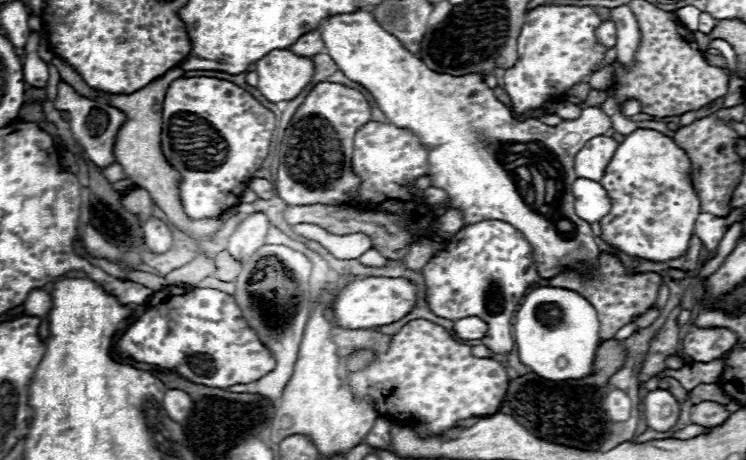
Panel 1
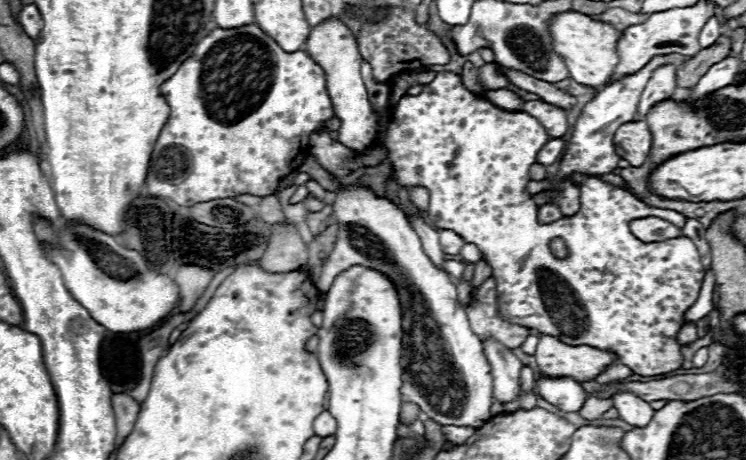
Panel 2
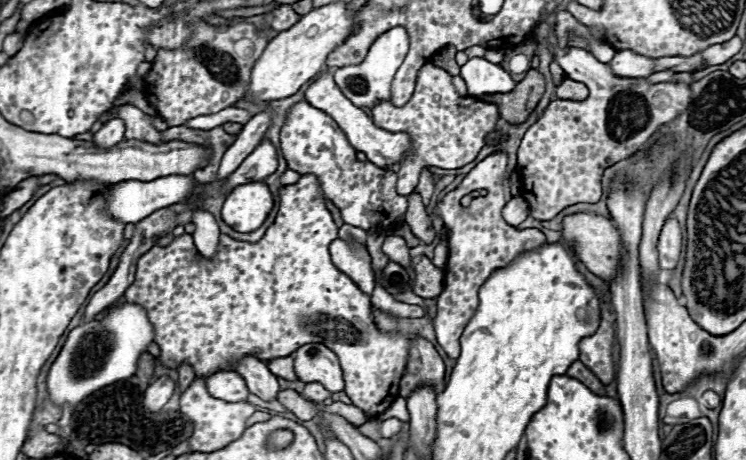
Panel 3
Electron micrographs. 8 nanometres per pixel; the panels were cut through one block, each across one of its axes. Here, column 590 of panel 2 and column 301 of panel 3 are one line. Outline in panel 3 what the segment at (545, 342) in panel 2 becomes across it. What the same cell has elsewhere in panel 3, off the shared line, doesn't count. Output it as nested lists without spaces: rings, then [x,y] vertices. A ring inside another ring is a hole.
[[[304,344],[294,354],[294,370],[302,382],[322,382],[326,390],[342,392],[344,380],[338,356],[322,344]]]

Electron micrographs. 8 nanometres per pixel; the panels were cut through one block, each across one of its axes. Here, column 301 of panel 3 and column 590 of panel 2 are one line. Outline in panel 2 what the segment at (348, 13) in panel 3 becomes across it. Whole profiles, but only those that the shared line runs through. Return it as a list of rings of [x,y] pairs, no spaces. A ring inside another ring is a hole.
[[[564,12],[554,18],[554,22],[550,26],[550,34],[552,34],[554,50],[556,50],[556,54],[560,54],[564,58],[564,62],[568,66],[568,74],[574,82],[600,90],[600,86],[604,86],[604,82],[610,80],[610,76],[614,74],[614,70],[618,66],[616,44],[620,38],[620,32],[616,32],[610,24],[592,20],[590,16],[586,16],[582,12]]]

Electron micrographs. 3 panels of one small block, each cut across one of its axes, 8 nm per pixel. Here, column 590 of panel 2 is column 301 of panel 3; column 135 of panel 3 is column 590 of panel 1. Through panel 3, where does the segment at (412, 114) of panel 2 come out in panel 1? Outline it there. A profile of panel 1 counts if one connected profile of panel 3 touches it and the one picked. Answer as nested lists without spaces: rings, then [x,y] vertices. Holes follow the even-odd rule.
[[[600,254],[600,266],[598,266],[598,276],[594,280],[582,280],[578,274],[574,272],[566,272],[566,274],[558,274],[556,278],[548,280],[548,286],[560,286],[566,290],[574,290],[580,296],[588,298],[588,302],[592,302],[592,306],[598,312],[598,320],[600,320],[600,336],[602,340],[612,338],[624,324],[632,322],[636,316],[644,314],[658,296],[658,288],[660,288],[660,276],[654,272],[648,274],[634,274],[628,276],[624,266],[620,264],[620,260],[614,254]]]

